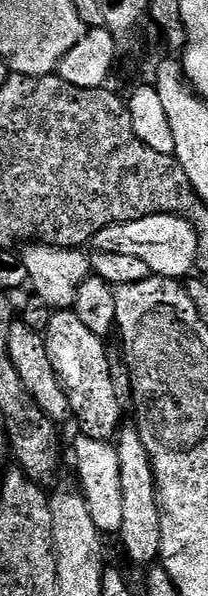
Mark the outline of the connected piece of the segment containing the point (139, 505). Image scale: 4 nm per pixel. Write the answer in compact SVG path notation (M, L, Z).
M134 425L120 426L114 448L121 465L121 529L117 539L123 542L123 551L133 562L151 565L159 559L161 549L161 513L155 470L149 461L145 441L141 441L139 430Z

